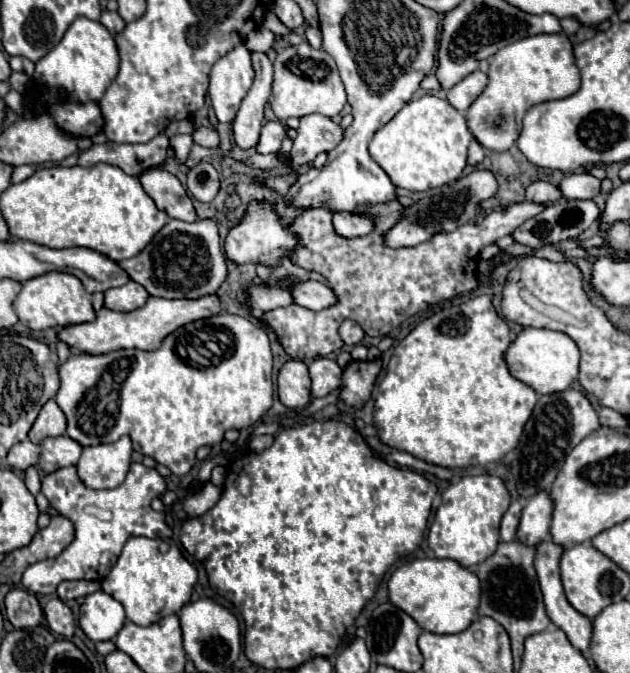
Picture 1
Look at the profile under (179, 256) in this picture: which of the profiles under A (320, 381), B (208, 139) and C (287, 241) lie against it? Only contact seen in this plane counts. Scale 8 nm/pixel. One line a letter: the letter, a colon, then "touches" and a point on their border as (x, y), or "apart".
A: apart
B: apart
C: touches (222, 250)

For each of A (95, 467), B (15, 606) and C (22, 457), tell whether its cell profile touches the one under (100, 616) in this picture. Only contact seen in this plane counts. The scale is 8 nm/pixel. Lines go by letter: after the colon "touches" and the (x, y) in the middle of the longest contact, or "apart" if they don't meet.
A: apart
B: apart
C: apart

